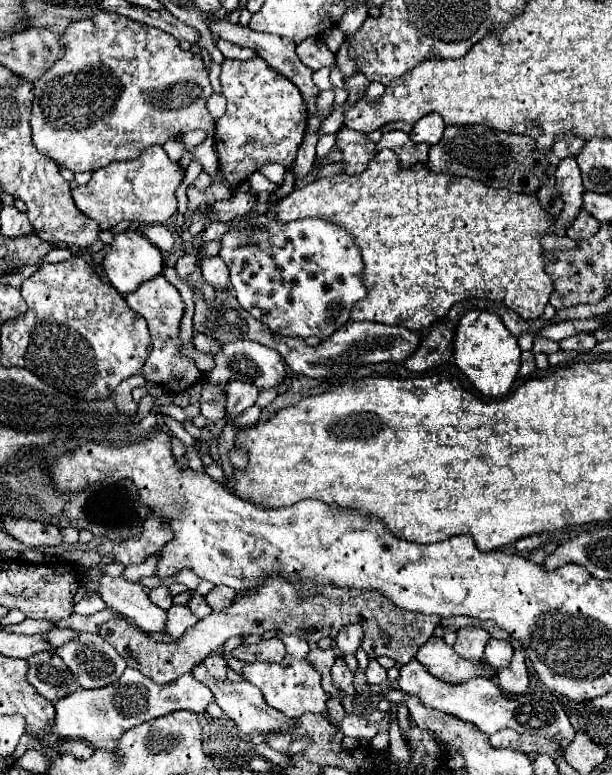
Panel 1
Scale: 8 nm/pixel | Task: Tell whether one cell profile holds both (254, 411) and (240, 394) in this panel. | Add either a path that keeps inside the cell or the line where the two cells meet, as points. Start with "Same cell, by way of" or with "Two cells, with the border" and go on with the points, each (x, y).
Two cells, with the border (232, 420), (256, 404)

